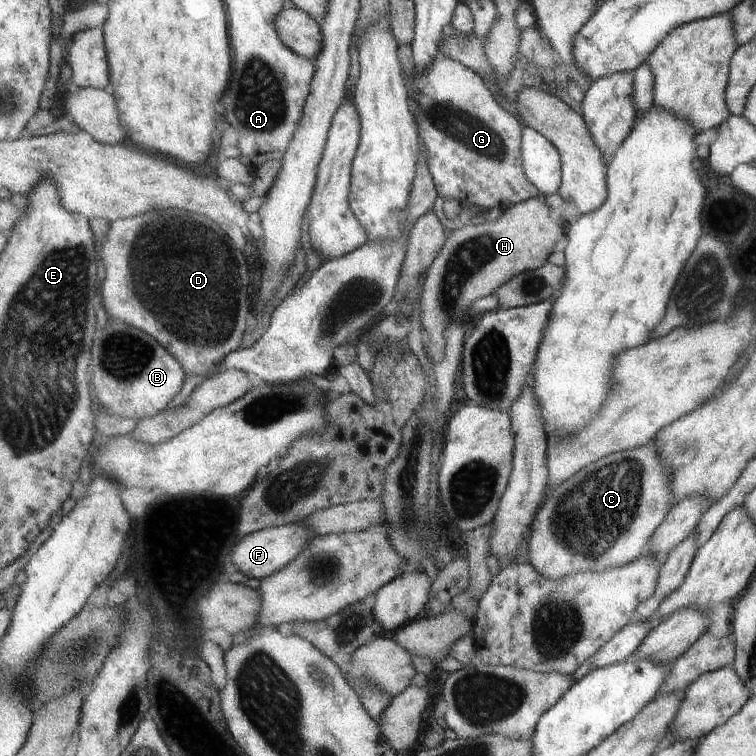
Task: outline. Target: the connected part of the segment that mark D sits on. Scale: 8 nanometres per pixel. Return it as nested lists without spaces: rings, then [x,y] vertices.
[[[181,209],[153,210],[141,216],[111,221],[99,257],[106,271],[99,294],[103,296],[101,301],[107,314],[154,336],[180,360],[185,378],[197,376],[209,380],[221,374],[220,364],[225,364],[229,355],[241,349],[247,316],[251,312],[251,300],[245,298],[249,296],[251,272],[229,234],[211,218]]]

